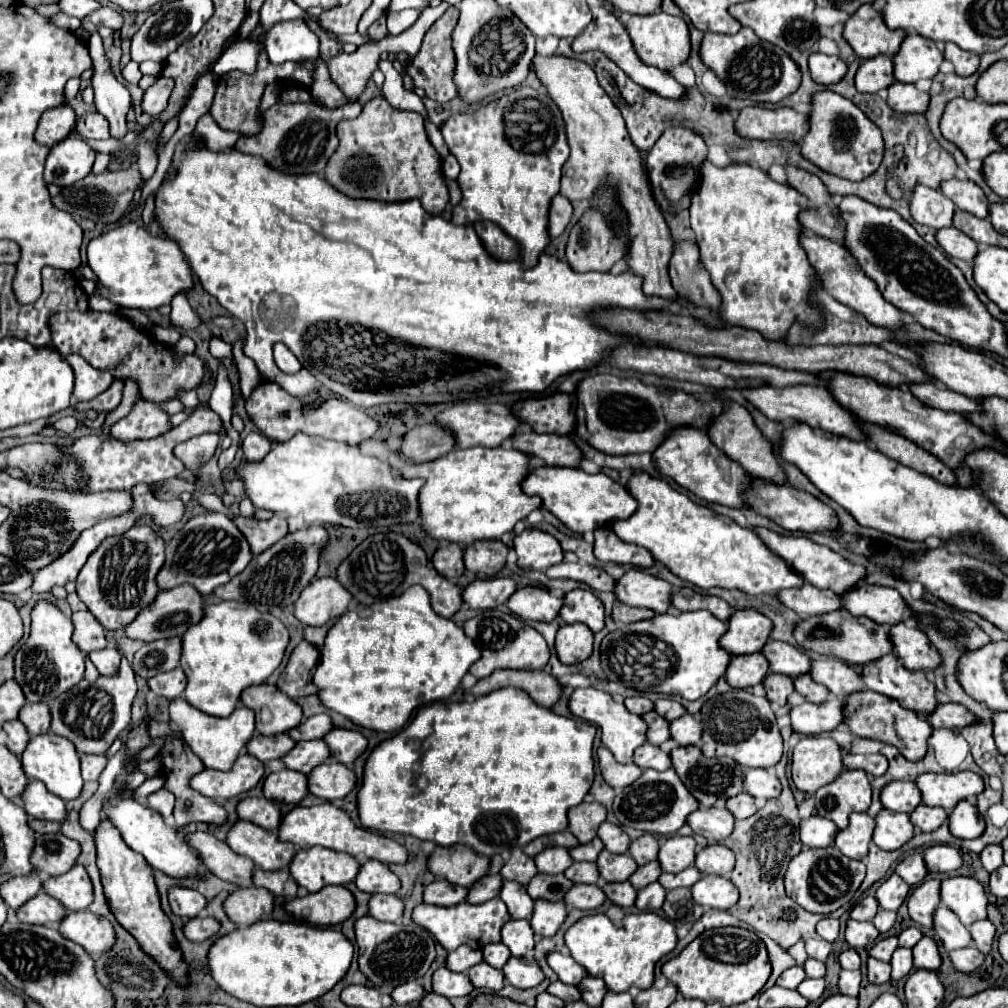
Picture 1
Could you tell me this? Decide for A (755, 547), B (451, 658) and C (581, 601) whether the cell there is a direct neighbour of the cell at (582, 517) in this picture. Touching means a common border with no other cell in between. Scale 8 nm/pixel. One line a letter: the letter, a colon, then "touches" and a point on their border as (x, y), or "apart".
A: touches (633, 511)
B: apart
C: apart

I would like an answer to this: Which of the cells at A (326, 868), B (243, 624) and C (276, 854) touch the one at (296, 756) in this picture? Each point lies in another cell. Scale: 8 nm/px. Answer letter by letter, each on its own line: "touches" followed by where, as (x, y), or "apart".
A: apart
B: apart
C: apart

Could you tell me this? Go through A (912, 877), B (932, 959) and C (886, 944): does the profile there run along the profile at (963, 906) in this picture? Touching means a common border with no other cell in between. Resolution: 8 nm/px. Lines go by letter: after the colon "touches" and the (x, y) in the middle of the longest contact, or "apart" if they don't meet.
A: apart
B: apart
C: apart

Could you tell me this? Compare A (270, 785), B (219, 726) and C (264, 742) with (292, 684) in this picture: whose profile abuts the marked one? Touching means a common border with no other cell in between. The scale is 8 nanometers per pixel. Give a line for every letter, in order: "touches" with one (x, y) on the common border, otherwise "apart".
A: apart
B: apart
C: apart

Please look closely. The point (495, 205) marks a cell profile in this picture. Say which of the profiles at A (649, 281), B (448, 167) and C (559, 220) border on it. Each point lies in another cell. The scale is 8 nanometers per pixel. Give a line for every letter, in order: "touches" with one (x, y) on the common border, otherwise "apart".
A: touches (565, 133)
B: touches (458, 163)
C: touches (548, 215)

